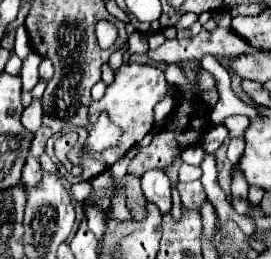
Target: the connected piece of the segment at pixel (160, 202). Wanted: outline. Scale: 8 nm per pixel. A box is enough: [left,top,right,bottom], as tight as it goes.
[141,170,171,214]

